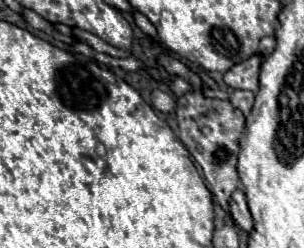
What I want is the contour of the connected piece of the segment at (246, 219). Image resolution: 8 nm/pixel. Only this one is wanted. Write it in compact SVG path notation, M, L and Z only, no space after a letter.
M235 189L233 191L231 201L229 201L229 207L231 207L231 215L233 215L235 223L241 229L245 229L245 231L253 229L253 219L249 217L249 209L245 205L245 193L241 193L241 189Z

